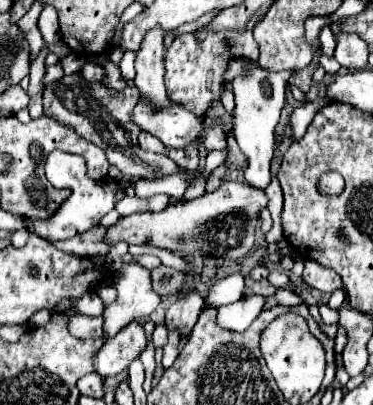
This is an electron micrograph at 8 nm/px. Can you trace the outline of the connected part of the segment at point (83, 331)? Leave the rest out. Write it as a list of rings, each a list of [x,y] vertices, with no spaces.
[[[77,313],[69,323],[69,331],[81,339],[97,339],[97,337],[103,339],[105,335],[103,317],[87,317],[87,315]]]

